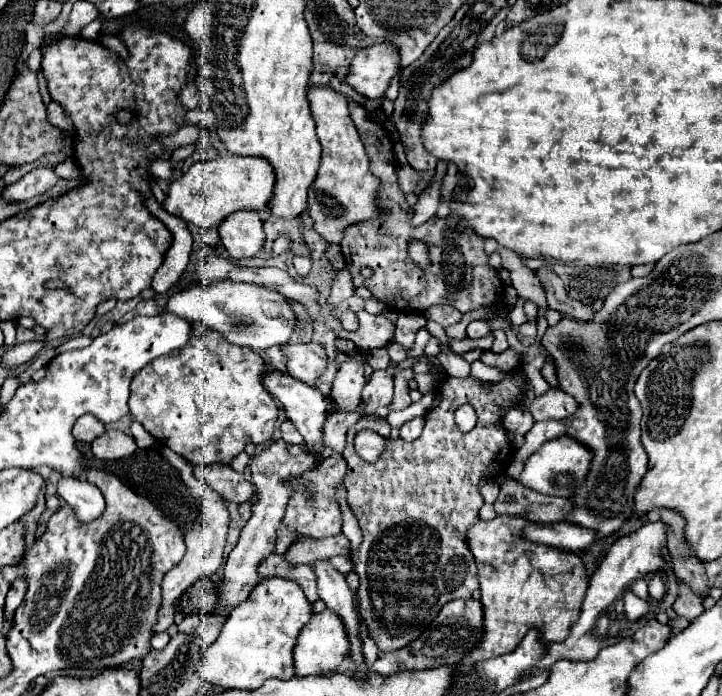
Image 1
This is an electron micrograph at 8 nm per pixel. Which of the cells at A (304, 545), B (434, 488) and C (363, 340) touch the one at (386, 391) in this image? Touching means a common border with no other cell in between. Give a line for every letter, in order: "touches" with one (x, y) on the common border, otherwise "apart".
A: apart
B: touches (375, 416)
C: apart

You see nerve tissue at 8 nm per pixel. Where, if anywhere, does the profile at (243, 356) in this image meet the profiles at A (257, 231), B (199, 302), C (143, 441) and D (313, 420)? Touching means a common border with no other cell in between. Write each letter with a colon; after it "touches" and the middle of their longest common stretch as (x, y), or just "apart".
A: apart
B: touches (223, 336)
C: touches (146, 430)
D: touches (265, 385)

